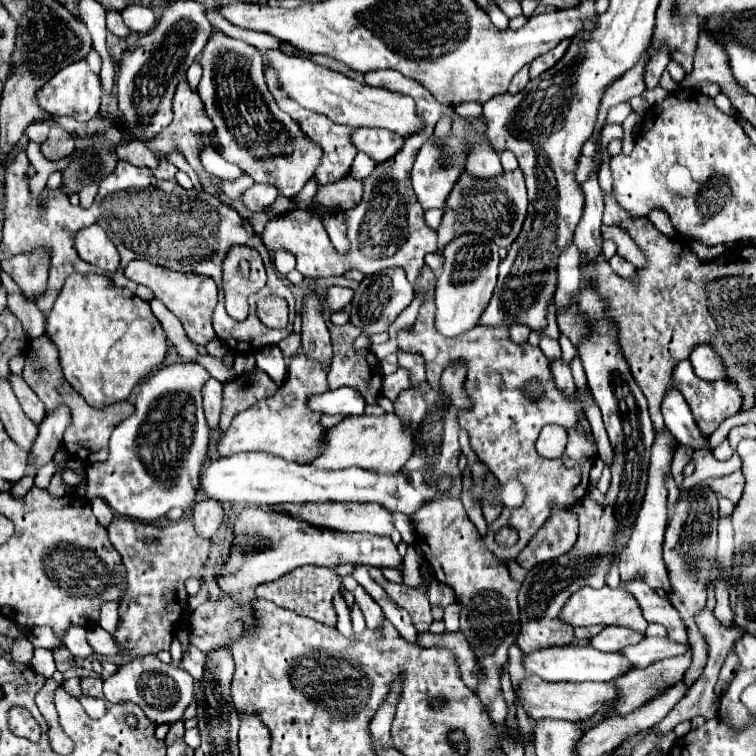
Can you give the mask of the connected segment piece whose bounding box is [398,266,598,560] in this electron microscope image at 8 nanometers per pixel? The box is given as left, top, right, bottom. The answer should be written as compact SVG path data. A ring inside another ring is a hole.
M424 266L420 274L420 290L416 294L424 294L426 302L420 308L416 318L414 330L398 332L398 346L406 352L420 354L426 362L426 380L428 384L436 386L444 366L450 362L466 362L468 364L468 378L466 378L466 392L474 400L474 408L466 414L460 414L460 426L466 430L468 440L476 456L488 464L490 472L498 480L512 480L520 478L528 490L524 504L512 512L504 510L502 516L488 526L488 536L484 538L490 552L500 556L500 560L516 558L518 552L530 542L530 538L542 528L544 520L552 514L554 508L570 508L578 502L574 490L578 486L588 488L588 474L596 462L598 446L596 438L586 436L578 430L580 410L578 405L585 405L586 398L591 395L582 394L577 388L575 399L568 402L568 398L556 388L552 372L548 368L548 358L540 352L540 348L532 348L530 344L514 344L508 336L508 328L484 328L474 326L474 330L456 336L444 338L434 328L434 290L430 284L434 282L434 272ZM546 424L558 424L568 432L568 444L560 458L548 460L536 452L536 440L540 430ZM504 526L510 526L518 532L518 542L514 546L500 546L496 542L496 532Z

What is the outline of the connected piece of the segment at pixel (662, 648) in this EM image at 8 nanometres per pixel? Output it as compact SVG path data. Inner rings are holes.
M664 636L664 638L644 638L640 644L628 646L622 652L624 656L628 656L628 660L632 660L632 664L636 664L636 668L644 668L658 660L686 654L690 648L692 648L690 644L680 644Z

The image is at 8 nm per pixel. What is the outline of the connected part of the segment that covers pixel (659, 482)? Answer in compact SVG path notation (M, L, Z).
M664 428L664 430L656 432L656 440L654 440L654 446L652 446L652 460L650 460L650 470L648 470L648 486L646 486L644 502L642 502L642 508L640 508L638 518L634 522L632 536L630 536L628 544L624 546L624 550L620 552L618 560L622 584L626 584L628 580L638 576L648 586L662 588L666 592L666 596L672 592L672 584L670 584L668 570L666 570L666 564L664 564L664 558L662 558L662 542L664 542L664 532L666 532L666 524L668 524L666 478L670 474L670 466L672 466L672 458L674 458L674 444L676 444L676 438L672 436L670 430Z

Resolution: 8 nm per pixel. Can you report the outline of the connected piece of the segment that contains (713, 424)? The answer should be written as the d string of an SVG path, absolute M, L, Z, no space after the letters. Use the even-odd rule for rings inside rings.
M682 360L674 372L672 372L672 386L676 390L682 392L682 396L686 398L692 414L694 414L694 420L698 424L698 428L710 436L728 416L740 412L742 408L742 392L736 388L734 382L730 380L716 380L716 382L706 382L706 380L700 380L694 370L692 370L692 364L690 360Z

